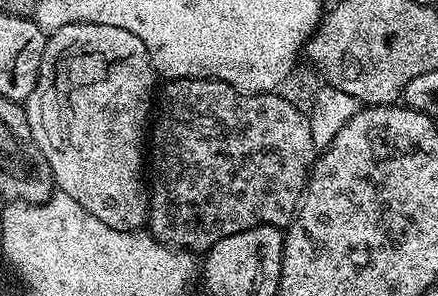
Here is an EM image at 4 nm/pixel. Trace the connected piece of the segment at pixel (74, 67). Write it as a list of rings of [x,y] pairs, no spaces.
[[[74,22],[48,37],[39,69],[39,79],[25,103],[27,123],[33,132],[33,140],[37,140],[37,148],[41,148],[45,160],[49,160],[49,168],[54,174],[58,191],[72,196],[73,200],[77,201],[77,204],[81,204],[90,215],[96,216],[102,223],[118,230],[139,230],[147,219],[149,194],[144,180],[145,139],[149,134],[149,119],[153,114],[153,95],[157,90],[157,82],[155,86],[155,81],[157,81],[157,75],[155,66],[151,63],[149,52],[145,48],[145,44],[141,44],[139,37],[133,36],[133,32],[125,32],[125,28],[113,28],[109,24]]]

